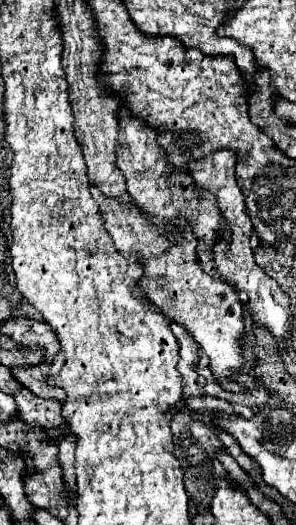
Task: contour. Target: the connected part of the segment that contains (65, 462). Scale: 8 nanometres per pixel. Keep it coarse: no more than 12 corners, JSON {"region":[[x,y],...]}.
{"region":[[72,434],[60,440],[60,466],[70,492],[74,492],[74,448]]}

